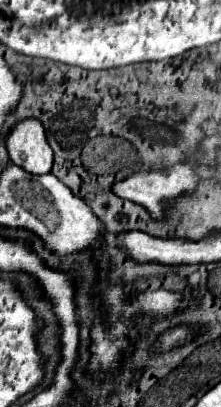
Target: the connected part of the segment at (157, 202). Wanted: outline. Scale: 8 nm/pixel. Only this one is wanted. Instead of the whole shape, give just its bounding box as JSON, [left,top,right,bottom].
[112,163,198,219]

